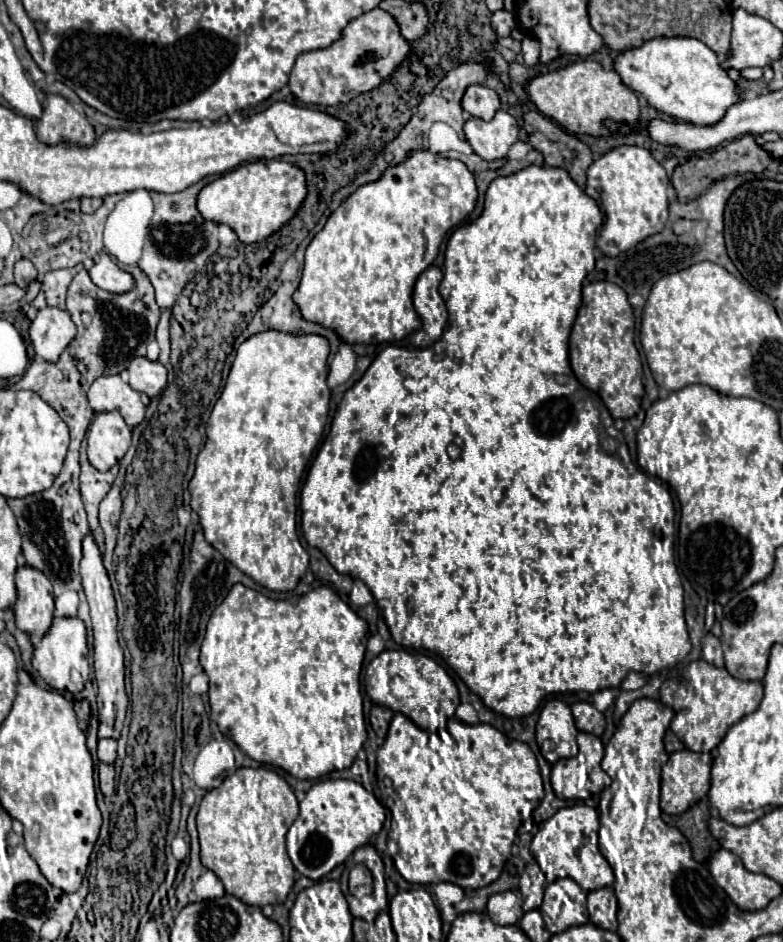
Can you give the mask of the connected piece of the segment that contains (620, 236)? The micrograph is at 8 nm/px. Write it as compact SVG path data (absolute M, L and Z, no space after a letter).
M619 146L613 148L611 152L607 152L605 156L601 156L599 160L595 160L589 170L587 170L587 186L585 192L587 196L591 196L593 200L599 202L599 206L605 212L605 222L599 230L599 238L597 238L597 248L605 254L605 256L619 256L621 252L627 252L631 248L635 248L639 242L643 242L645 238L657 234L663 230L665 222L667 222L667 188L669 188L669 176L663 170L663 166L651 156L649 150L639 148L639 146Z

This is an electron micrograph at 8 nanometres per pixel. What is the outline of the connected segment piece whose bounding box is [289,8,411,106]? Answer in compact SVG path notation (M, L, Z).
M375 8L349 22L343 38L333 42L329 48L301 54L289 76L289 88L305 104L345 104L365 92L375 90L409 56L411 42L403 38L395 18L381 8Z

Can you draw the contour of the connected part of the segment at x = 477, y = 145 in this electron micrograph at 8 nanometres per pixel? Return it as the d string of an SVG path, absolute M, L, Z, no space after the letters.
M499 110L495 118L489 122L479 118L467 120L463 126L463 132L471 148L483 160L489 160L489 162L505 158L509 148L519 140L519 124L505 110Z

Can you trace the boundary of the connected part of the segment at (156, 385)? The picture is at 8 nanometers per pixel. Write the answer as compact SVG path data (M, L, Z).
M135 358L129 368L129 386L137 392L147 394L149 398L157 396L167 384L167 370L159 362L151 362L147 358Z

